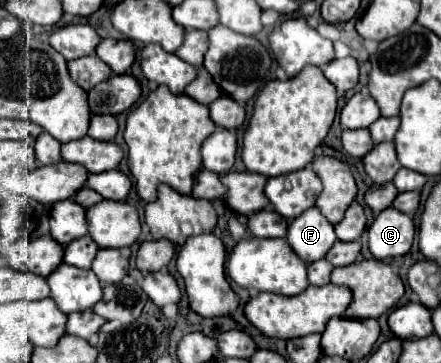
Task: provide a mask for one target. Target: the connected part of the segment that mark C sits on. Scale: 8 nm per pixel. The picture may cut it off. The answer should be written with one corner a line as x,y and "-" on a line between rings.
394,208
382,210
368,228
368,250
376,260
404,256
414,242
414,222

